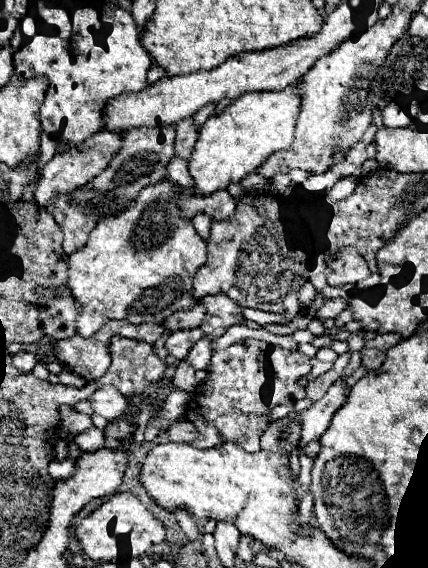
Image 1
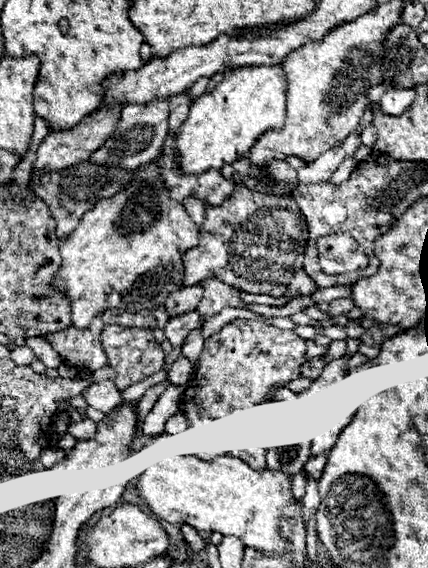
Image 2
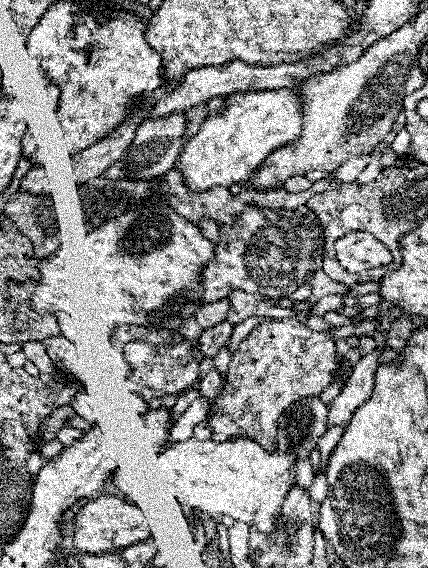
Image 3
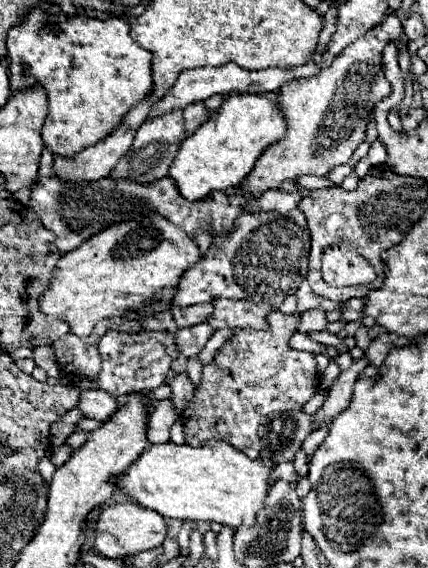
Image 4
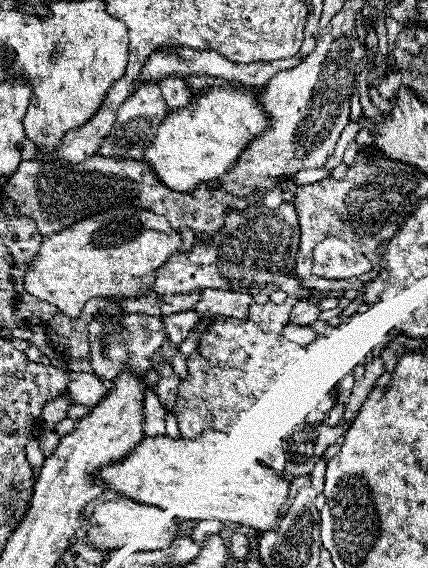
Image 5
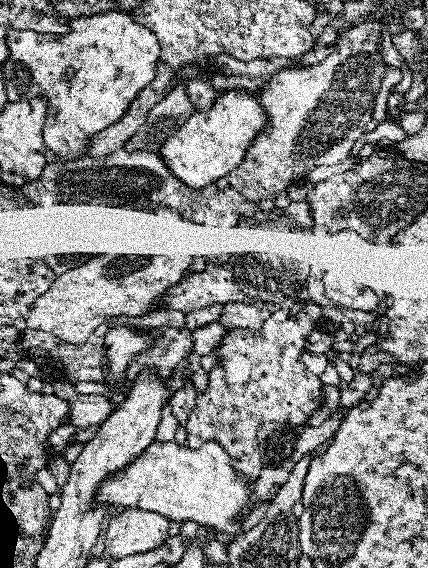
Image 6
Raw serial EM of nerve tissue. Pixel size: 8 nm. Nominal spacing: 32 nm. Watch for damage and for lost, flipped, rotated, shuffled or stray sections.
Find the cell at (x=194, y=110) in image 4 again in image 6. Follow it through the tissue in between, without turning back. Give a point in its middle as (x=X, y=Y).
(x=202, y=96)

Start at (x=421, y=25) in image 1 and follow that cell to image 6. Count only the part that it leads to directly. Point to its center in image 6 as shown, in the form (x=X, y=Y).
(x=414, y=19)

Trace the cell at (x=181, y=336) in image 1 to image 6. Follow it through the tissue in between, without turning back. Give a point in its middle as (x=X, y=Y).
(x=204, y=339)

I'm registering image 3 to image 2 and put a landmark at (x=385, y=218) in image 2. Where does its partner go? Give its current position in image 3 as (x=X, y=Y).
(x=408, y=217)

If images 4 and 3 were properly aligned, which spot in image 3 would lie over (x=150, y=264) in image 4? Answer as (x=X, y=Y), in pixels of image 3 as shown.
(x=162, y=263)

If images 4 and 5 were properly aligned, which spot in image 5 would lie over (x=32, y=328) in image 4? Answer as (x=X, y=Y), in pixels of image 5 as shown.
(x=24, y=307)

